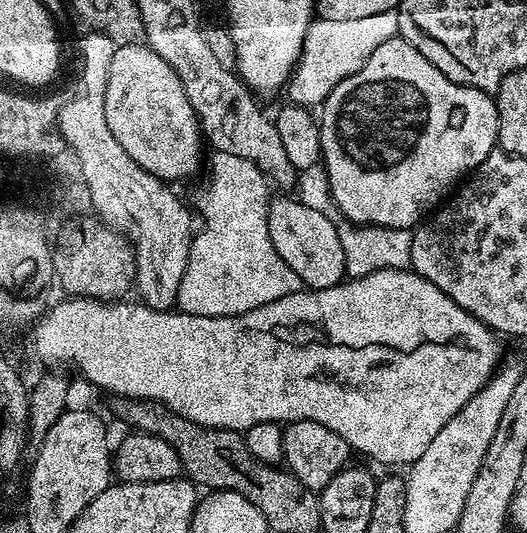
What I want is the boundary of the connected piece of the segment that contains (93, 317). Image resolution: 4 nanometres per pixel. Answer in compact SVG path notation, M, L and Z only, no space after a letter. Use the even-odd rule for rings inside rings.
M406 268L377 270L373 274L348 279L332 288L300 290L285 298L277 298L277 302L257 306L257 310L249 310L240 316L198 316L178 310L151 308L142 302L130 304L129 301L127 298L112 302L94 300L88 296L72 296L63 298L60 304L55 304L52 308L50 305L49 310L44 311L30 329L31 348L35 351L36 358L43 364L72 364L83 371L83 376L89 383L96 384L107 392L116 392L119 398L164 404L169 411L181 414L181 418L206 428L224 428L243 434L261 422L273 422L280 426L286 426L292 420L321 422L321 426L345 438L345 442L358 455L360 452L379 464L414 464L417 458L421 458L421 454L425 454L429 442L437 438L441 426L445 426L445 422L449 422L449 418L453 418L453 414L457 414L457 410L461 410L461 406L465 406L473 394L487 385L501 363L500 337L477 318L473 318L473 314L461 310L461 306L457 306L449 294L437 290L433 282Z

